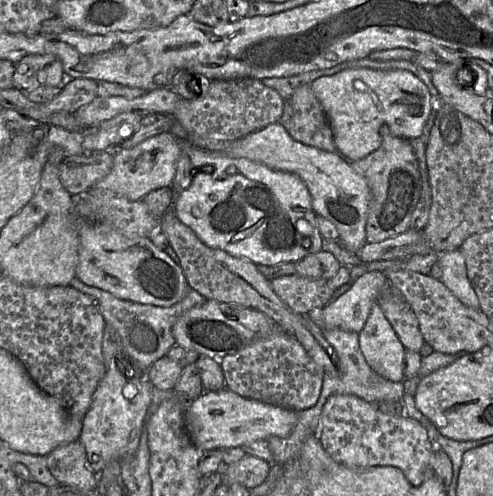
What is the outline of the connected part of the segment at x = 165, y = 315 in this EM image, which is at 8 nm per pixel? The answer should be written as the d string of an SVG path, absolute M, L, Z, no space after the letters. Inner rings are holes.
M76 276L71 280L70 286L97 302L105 323L119 335L124 353L145 370L149 370L155 361L166 356L175 344L173 325L177 319L187 310L206 300L195 289L189 288L180 301L171 306L161 307L119 299L106 291L86 285Z

